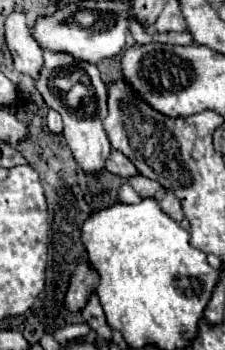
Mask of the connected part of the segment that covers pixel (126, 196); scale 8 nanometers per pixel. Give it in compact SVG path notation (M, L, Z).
M124 183L124 185L118 189L118 199L120 199L122 203L140 203L140 195L138 195L128 183Z

